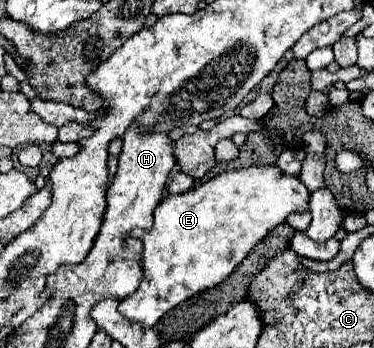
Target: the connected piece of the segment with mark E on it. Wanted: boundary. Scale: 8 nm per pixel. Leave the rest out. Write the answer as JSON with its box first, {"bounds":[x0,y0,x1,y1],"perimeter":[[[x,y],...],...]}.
{"bounds":[119,166,309,328],"perimeter":[[[249,166],[233,172],[223,172],[221,176],[207,180],[201,186],[195,186],[183,194],[167,194],[153,212],[153,226],[149,230],[135,228],[131,238],[143,242],[141,264],[143,280],[135,294],[121,300],[119,312],[143,328],[155,326],[155,322],[165,316],[171,308],[195,296],[197,292],[209,290],[223,282],[233,268],[249,254],[249,250],[267,236],[269,230],[283,224],[291,212],[307,210],[309,190],[297,176],[283,176],[277,166]]]}

